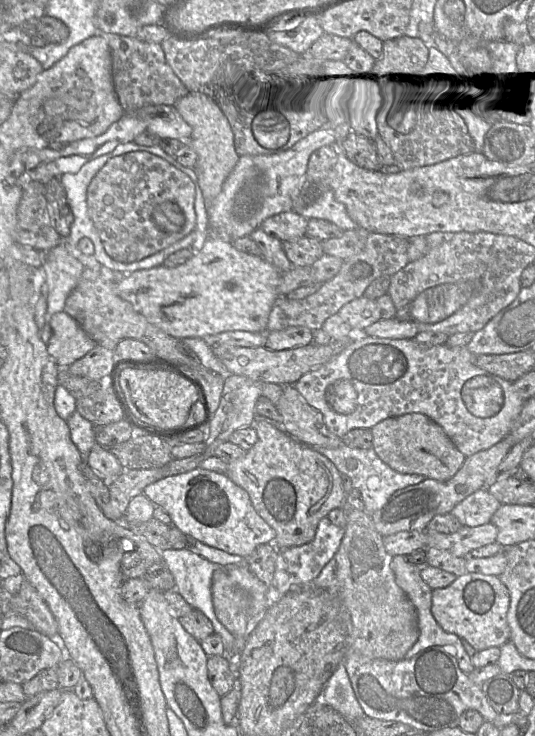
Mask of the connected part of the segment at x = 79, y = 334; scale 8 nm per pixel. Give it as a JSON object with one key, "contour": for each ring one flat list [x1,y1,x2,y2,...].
{"contour":[[65,311,52,315,51,337,46,344,49,355,60,368,67,368,97,344,81,325]]}

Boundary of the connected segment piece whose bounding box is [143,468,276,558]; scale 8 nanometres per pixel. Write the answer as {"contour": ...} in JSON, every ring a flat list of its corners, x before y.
{"contour":[[196,468,151,483,143,494,162,507,170,516,171,525,189,538,230,554,247,558,259,545,274,543,275,530,256,512,248,492,226,474]]}

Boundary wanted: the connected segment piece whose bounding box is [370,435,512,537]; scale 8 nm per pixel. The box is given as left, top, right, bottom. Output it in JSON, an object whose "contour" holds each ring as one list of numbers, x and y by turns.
{"contour":[[507,435,491,448,466,457,461,468,449,480,425,478,420,483,397,490,383,507,370,514,376,531,383,537,400,531,426,531,434,516,450,513,463,499,485,488,486,481,495,473,511,448,511,436]]}

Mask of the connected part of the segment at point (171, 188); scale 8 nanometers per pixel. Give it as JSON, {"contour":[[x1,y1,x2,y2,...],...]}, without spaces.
{"contour":[[145,151,128,152,110,159,91,180,88,213,106,253,116,261,131,263,167,248,195,229,195,194,194,182,166,160]]}

